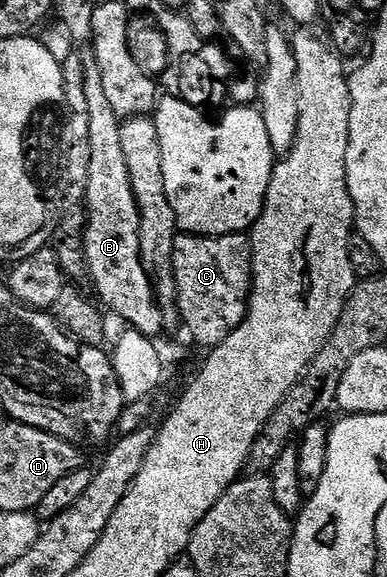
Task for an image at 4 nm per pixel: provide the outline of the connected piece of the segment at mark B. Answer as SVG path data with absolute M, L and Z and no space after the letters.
M92 56L85 58L85 91L91 132L91 166L88 169L84 232L87 274L90 279L93 277L100 305L110 315L118 314L126 322L126 327L141 334L156 336L165 330L165 321L161 307L157 305L153 279L141 259L141 209L135 200L131 175L127 172L127 159L123 157L119 140L122 119L115 116L107 95L103 93L103 76L99 76L99 64Z

